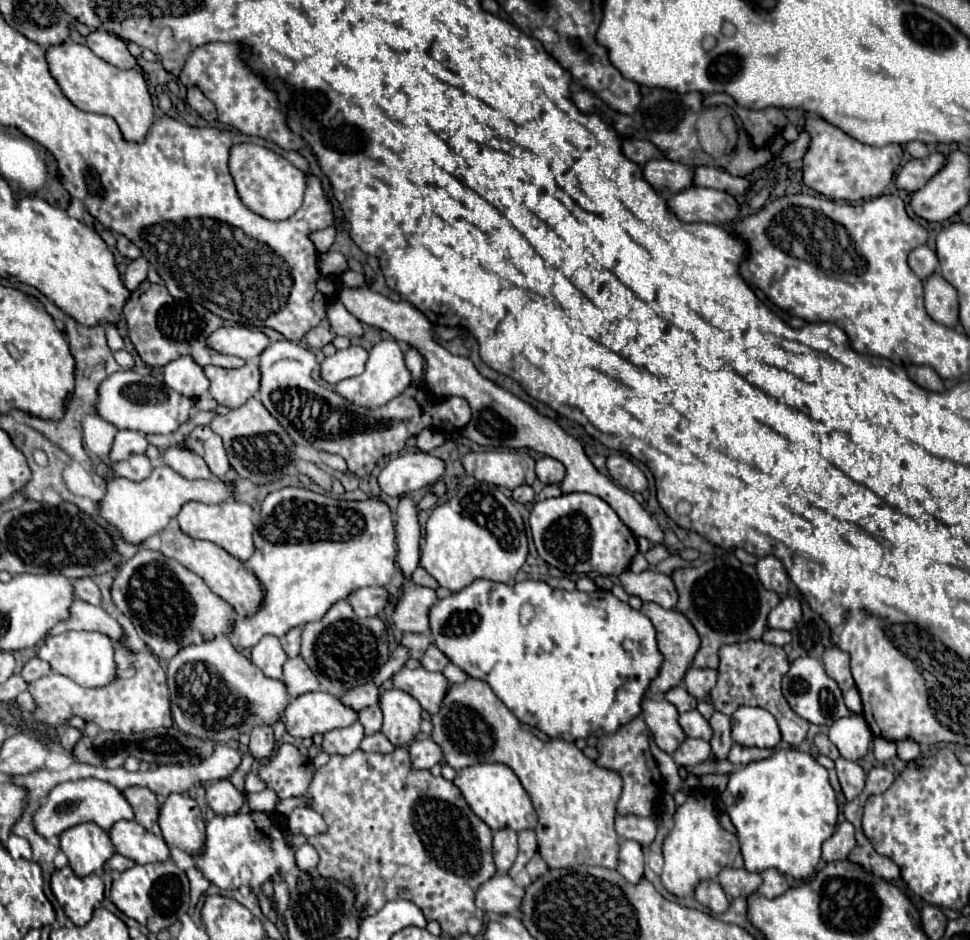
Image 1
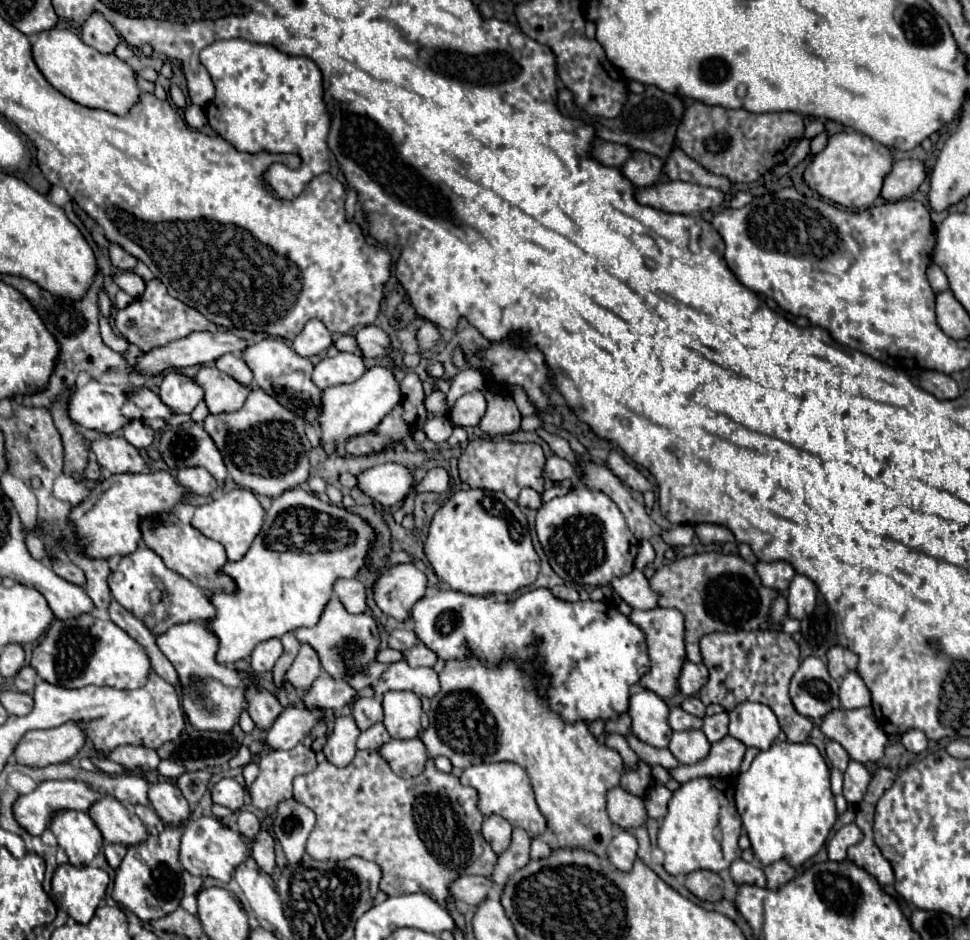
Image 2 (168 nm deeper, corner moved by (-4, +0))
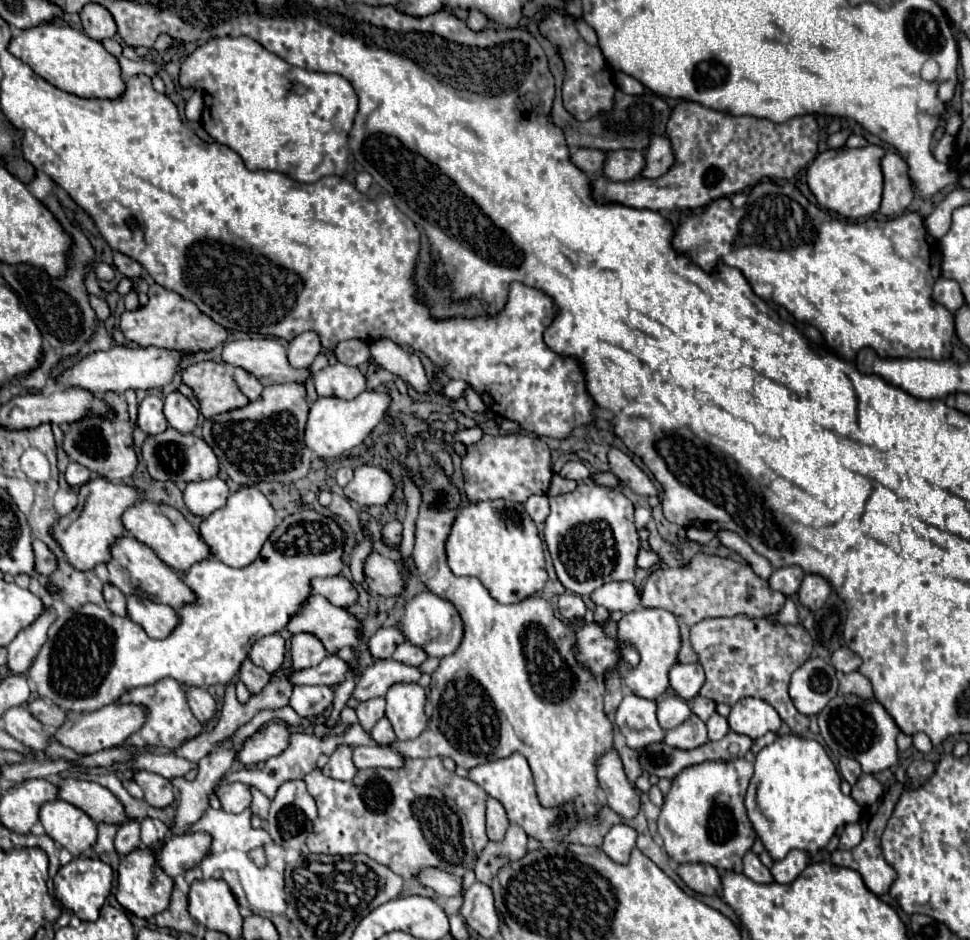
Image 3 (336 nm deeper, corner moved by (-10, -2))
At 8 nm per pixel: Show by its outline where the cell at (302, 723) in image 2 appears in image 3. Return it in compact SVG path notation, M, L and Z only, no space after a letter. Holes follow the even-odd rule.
M272 722L262 726L254 736L246 740L238 758L244 766L258 764L278 756L278 752L284 752L286 744L290 744L290 728L284 722Z

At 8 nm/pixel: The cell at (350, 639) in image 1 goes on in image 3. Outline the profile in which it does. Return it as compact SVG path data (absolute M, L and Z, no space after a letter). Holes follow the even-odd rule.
M318 594L306 600L302 610L290 618L286 630L290 634L310 632L318 636L328 654L336 654L342 646L358 648L364 632L362 622L354 614Z

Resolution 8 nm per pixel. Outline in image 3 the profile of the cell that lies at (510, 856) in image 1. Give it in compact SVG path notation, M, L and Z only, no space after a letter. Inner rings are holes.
M488 798L488 802L486 802L486 832L488 832L488 838L490 840L502 840L508 826L510 826L510 822L506 818L506 810L502 808L502 804L494 798Z

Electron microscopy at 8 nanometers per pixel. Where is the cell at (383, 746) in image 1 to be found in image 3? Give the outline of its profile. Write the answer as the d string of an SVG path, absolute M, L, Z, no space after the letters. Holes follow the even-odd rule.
M388 718L378 720L378 724L372 728L370 736L372 736L372 740L374 740L374 742L378 742L378 744L390 744L390 742L394 742L394 740L396 740L396 734L394 734L392 724L390 724L390 720L388 720Z

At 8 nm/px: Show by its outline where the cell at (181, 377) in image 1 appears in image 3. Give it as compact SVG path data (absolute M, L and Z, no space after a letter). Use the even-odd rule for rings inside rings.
M178 390L170 392L164 400L164 416L168 420L168 424L184 434L192 432L198 420L198 410L196 406Z

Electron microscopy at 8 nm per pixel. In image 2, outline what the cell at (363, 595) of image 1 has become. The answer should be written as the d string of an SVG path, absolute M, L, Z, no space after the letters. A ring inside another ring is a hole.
M338 578L334 582L334 594L340 598L344 608L352 614L366 612L366 588L356 578Z

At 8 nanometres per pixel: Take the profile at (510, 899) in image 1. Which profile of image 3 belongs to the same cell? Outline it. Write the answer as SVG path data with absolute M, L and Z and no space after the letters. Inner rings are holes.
M426 868L426 870L422 870L416 876L416 880L422 886L428 886L428 888L436 890L442 896L458 896L458 894L464 892L462 878L458 878L454 874L448 874L448 872L442 872L438 868Z

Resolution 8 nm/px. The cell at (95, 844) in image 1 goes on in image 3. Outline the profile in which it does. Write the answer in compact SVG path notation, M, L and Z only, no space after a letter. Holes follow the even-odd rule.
M64 800L46 802L40 808L40 822L46 828L46 834L74 858L90 850L98 840L96 822Z

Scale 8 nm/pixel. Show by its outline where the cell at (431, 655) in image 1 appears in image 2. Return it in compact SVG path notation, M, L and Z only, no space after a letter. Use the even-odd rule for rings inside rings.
M416 644L408 650L404 650L404 660L410 666L428 666L428 668L432 668L436 664L438 656L432 650L428 650L424 644Z

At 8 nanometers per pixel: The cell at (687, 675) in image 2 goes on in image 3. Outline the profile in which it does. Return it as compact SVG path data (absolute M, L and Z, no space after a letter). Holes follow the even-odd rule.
M674 664L670 670L670 686L676 690L676 694L684 700L692 700L698 696L706 674L700 664Z

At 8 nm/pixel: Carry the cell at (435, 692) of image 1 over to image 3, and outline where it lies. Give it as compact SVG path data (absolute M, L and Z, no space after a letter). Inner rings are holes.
M376 660L370 668L362 672L362 676L356 680L354 698L358 700L370 700L384 696L386 690L400 682L418 682L422 676L420 668L398 664L396 660Z

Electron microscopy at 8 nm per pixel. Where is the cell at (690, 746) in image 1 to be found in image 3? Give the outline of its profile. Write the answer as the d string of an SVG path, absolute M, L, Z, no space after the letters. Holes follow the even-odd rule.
M692 714L690 720L686 720L684 724L680 724L678 728L672 728L666 732L666 740L668 746L672 748L680 748L680 750L694 750L702 744L708 742L706 736L706 724L702 720L698 720L698 716Z

